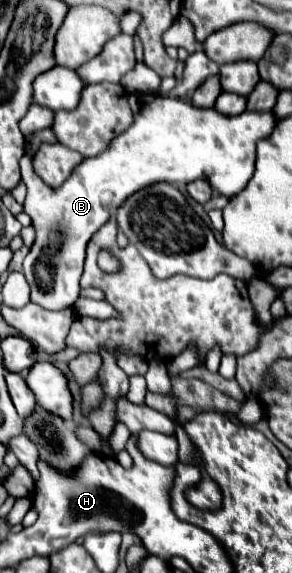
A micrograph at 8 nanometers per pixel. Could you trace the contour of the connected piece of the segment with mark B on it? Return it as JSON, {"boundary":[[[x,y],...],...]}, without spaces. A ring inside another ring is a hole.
{"boundary":[[[132,94],[130,108],[134,112],[132,126],[112,138],[104,152],[84,158],[58,188],[44,184],[34,174],[28,154],[20,160],[22,182],[28,188],[24,212],[32,218],[36,230],[36,240],[24,258],[24,276],[32,288],[32,302],[48,310],[62,310],[76,302],[86,244],[126,198],[158,182],[188,184],[200,178],[208,180],[216,192],[230,198],[242,192],[254,174],[256,142],[266,138],[276,126],[274,114],[270,112],[244,112],[228,118],[214,108],[202,110],[182,98],[164,98],[160,94]],[[38,258],[50,262],[50,282],[42,282],[36,276]]]}

